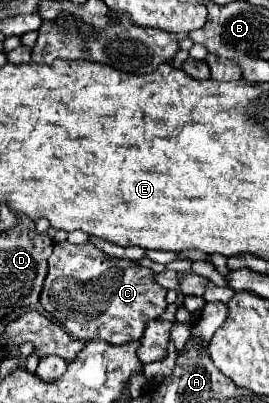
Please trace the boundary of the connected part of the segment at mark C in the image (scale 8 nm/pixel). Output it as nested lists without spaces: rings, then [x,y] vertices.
[[[56,243],[48,257],[48,277],[40,305],[76,339],[104,339],[112,345],[138,341],[144,325],[158,319],[166,309],[166,289],[156,285],[154,273],[128,259],[108,257],[90,243]]]

